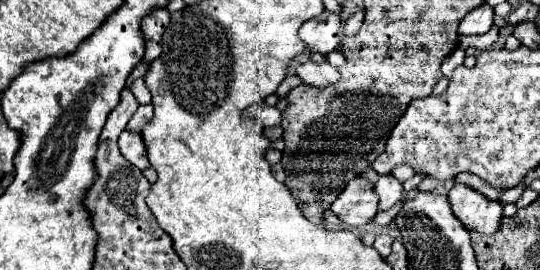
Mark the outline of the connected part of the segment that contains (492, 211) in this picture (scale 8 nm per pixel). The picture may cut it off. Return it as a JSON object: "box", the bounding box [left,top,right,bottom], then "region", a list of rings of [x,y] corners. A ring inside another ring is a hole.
{"box":[448,185,504,235],"region":[[[454,185],[448,193],[448,203],[454,217],[458,217],[470,231],[492,235],[504,217],[502,205],[498,201],[488,201],[480,193],[470,191],[466,185]]]}

